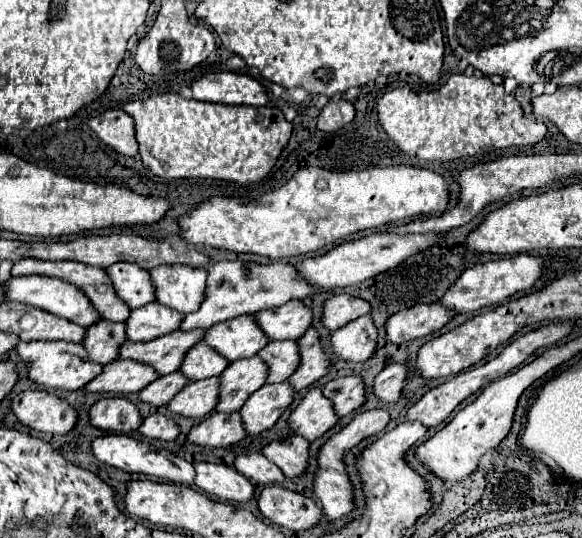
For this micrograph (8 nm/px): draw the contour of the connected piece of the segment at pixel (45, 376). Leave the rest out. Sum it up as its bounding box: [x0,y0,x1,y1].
[17,341,103,391]

